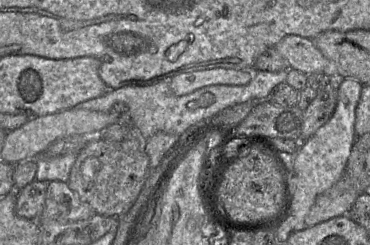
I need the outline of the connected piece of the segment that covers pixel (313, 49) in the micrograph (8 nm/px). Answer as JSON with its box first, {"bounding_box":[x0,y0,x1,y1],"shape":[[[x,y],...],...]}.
{"bounding_box":[274,35,339,80],"shape":[[[287,35],[274,47],[286,59],[289,69],[296,69],[304,74],[324,73],[339,80],[336,65],[322,54],[313,40]]]}

